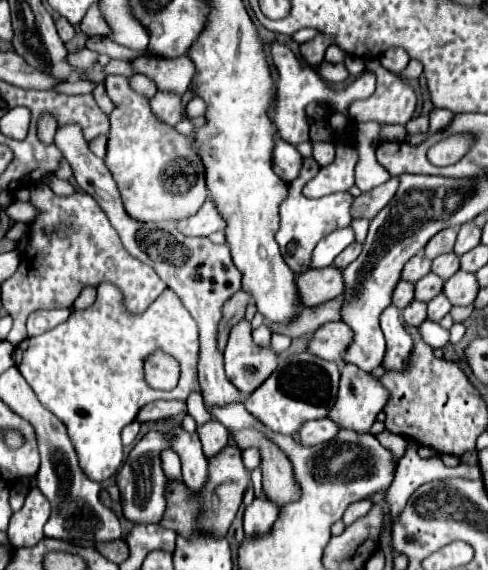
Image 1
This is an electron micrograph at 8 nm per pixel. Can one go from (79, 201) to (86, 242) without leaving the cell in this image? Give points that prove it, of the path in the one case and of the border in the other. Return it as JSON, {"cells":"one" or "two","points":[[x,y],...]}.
{"cells":"one","points":[[86,222]]}

